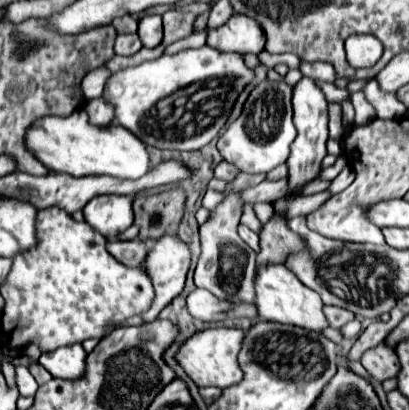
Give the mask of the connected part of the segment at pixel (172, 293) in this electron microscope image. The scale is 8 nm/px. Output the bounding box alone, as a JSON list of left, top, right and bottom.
[140,236,190,324]

